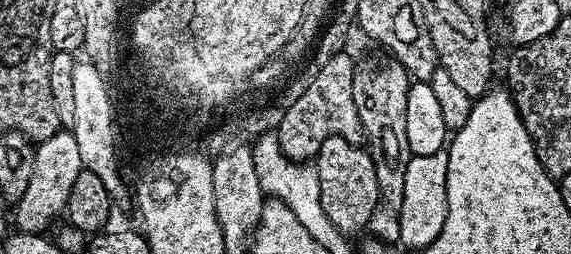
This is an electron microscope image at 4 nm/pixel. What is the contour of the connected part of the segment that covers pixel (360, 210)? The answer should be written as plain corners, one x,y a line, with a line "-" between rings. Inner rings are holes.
334,134
320,144
313,169
317,172
317,180
321,184
321,208
325,208
325,216
333,224
333,228
348,236
354,236
358,230
366,231
367,222
381,205
377,171
373,168
370,153
362,145

